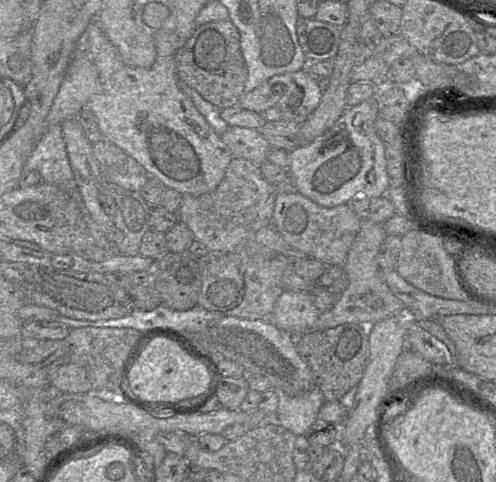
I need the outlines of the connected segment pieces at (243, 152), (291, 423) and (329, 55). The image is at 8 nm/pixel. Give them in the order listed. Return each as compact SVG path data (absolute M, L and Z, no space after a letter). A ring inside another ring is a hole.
M232 126L220 138L229 148L233 158L247 159L256 165L267 160L271 149L268 141L257 129Z
M315 386L300 396L291 397L279 388L272 388L272 390L275 391L278 397L276 421L296 436L304 435L318 419L318 412L325 402L325 398L321 391Z
M298 17L296 32L308 63L335 58L340 44L340 27L315 18Z

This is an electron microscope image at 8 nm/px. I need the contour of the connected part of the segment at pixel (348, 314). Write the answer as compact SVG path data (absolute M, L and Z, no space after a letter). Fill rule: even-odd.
M368 219L361 220L359 232L349 249L347 259L343 265L349 284L337 298L332 309L319 313L311 331L326 330L347 323L371 326L391 316L405 315L405 306L386 284L383 278L383 271L380 269L376 259L386 236L383 224L374 223Z

